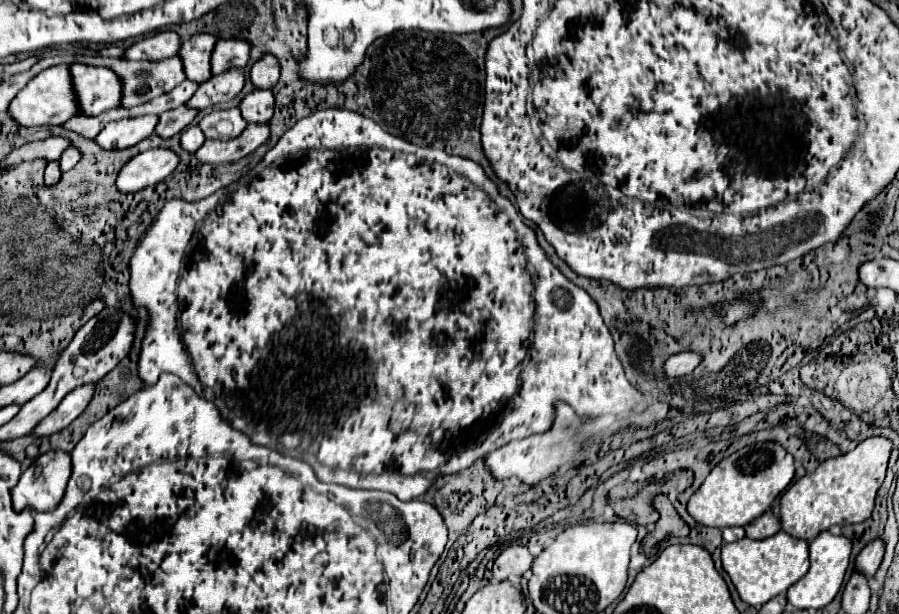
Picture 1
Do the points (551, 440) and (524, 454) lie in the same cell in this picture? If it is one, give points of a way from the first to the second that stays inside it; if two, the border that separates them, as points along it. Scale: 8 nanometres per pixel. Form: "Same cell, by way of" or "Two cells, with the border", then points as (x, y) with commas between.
Same cell, by way of (524, 461)

